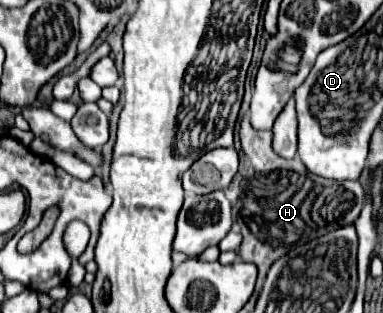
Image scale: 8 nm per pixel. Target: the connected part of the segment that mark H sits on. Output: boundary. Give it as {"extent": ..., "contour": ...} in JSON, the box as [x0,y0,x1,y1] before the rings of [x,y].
{"extent":[237,118,365,278],"contour":[[[245,118],[241,122],[241,144],[251,166],[241,182],[237,222],[241,226],[243,244],[239,256],[259,268],[259,278],[267,276],[271,264],[319,236],[325,236],[345,224],[357,220],[365,192],[359,182],[337,182],[321,176],[309,176],[301,160],[287,160],[273,150],[273,132],[257,132]]]}

